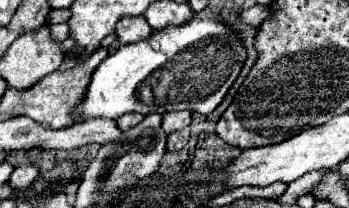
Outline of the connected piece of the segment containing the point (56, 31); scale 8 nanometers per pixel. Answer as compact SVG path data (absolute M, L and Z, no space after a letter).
M67 23L50 25L49 29L50 29L52 38L59 43L63 42L70 35L69 27Z

